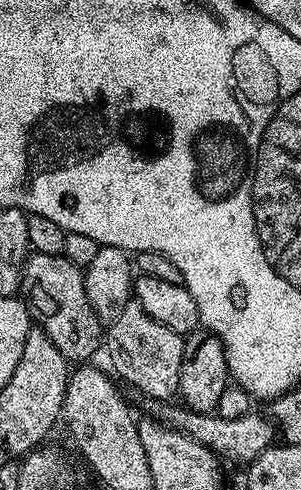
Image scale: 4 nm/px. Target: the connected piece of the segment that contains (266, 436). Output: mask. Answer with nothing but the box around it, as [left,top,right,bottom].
[149,401,276,465]

